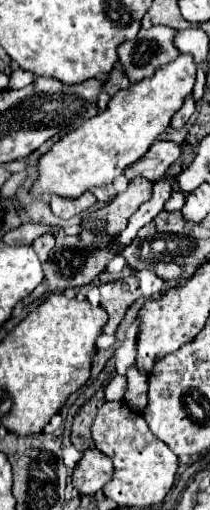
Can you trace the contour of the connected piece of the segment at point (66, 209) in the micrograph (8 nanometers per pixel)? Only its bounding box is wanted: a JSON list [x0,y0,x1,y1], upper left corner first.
[51,191,97,219]

